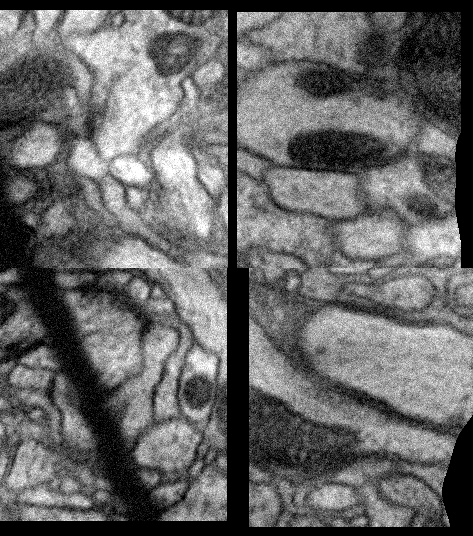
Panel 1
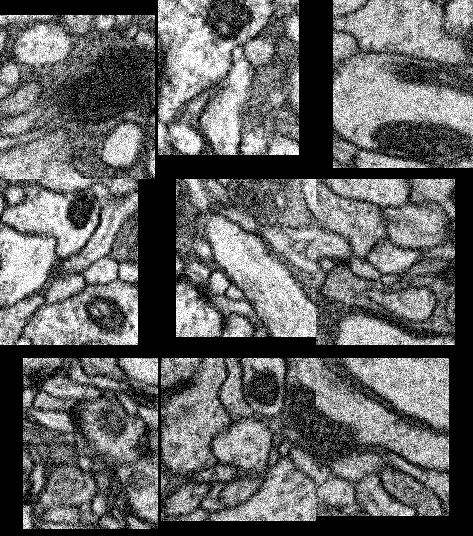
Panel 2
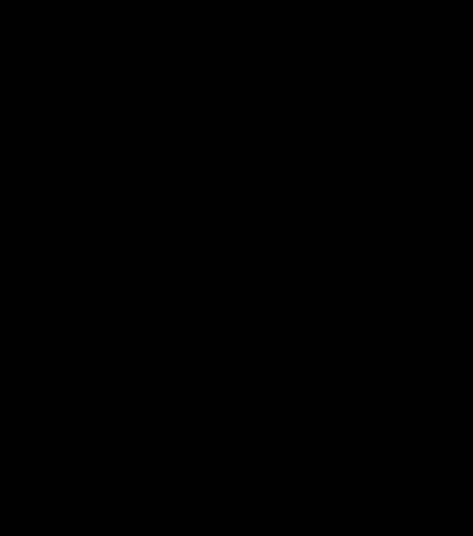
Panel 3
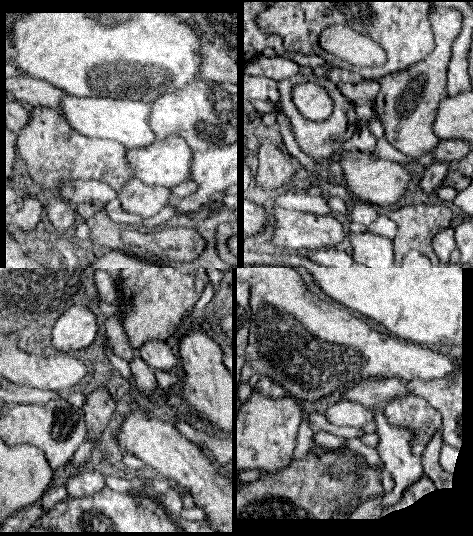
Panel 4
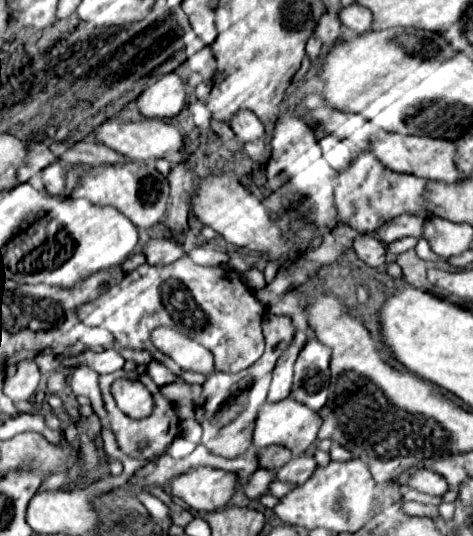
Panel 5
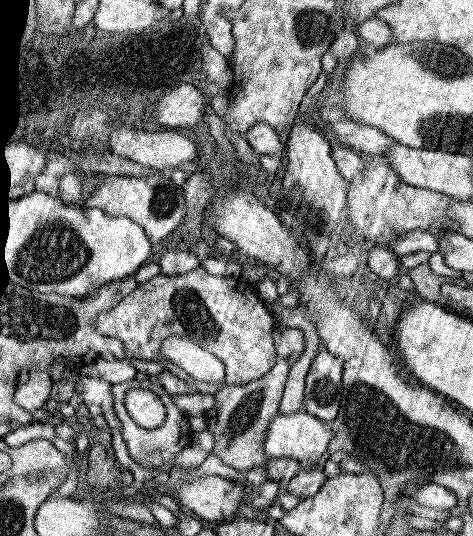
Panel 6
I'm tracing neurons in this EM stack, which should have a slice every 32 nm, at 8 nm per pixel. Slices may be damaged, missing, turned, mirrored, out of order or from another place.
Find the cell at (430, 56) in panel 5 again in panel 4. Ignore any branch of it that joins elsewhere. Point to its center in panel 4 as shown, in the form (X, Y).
(93, 44)

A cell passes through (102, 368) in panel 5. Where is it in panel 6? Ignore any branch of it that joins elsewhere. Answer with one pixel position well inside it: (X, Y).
(114, 372)

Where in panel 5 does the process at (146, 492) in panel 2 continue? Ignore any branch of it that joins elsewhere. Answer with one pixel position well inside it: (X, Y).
(206, 491)

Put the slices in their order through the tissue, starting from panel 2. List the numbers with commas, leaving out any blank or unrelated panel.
2, 1, 4, 6, 5

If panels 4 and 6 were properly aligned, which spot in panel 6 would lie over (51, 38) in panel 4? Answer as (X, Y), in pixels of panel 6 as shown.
(390, 86)

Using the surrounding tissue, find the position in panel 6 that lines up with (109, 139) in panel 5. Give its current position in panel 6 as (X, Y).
(124, 149)

